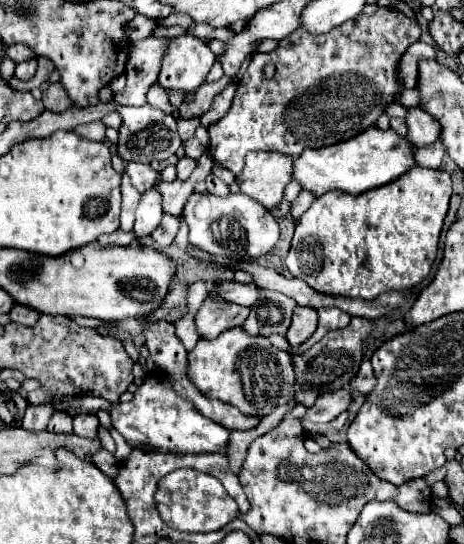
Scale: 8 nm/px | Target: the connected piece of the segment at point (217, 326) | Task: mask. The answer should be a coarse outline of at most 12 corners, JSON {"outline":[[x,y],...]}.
{"outline":[[207,298],[195,324],[203,338],[243,326],[251,308]]}

